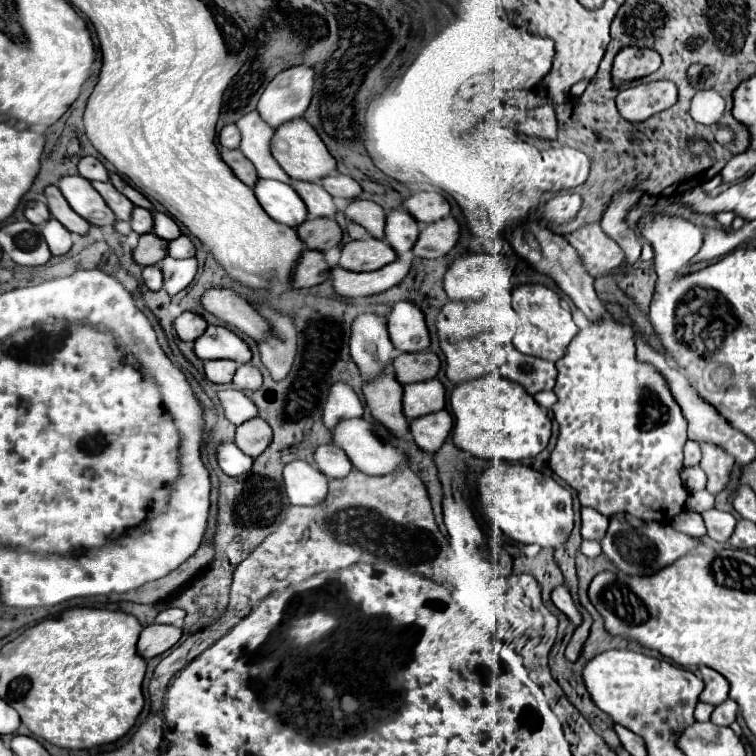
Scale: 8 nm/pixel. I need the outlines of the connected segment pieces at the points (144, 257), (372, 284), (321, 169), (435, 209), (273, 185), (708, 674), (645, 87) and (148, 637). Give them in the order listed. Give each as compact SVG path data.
M151 232L139 236L139 244L133 250L135 264L139 264L141 268L145 268L145 266L151 266L151 264L161 262L161 258L167 256L167 244L169 242L153 236Z
M395 260L389 266L375 270L375 272L349 272L339 266L333 266L329 272L331 286L335 294L343 298L359 298L359 296L373 296L397 286L409 272L411 262Z
M303 118L285 122L285 126L275 130L273 140L271 140L271 154L279 162L279 166L289 174L289 178L293 178L293 180L319 182L321 178L335 172L335 158L329 154L323 140L315 132L315 128Z
M415 192L405 202L403 208L421 224L437 222L449 216L449 202L441 192Z
M261 178L255 186L255 196L263 210L279 224L297 228L301 222L305 222L305 218L309 218L305 202L301 202L289 184Z
M703 666L699 672L701 672L703 682L705 682L705 688L699 694L699 700L713 704L713 706L719 706L721 702L725 702L729 698L729 682L713 668Z
M657 80L649 84L639 84L635 88L623 90L617 94L617 108L621 116L625 116L629 122L641 122L648 118L649 114L657 114L671 106L671 102L677 102L677 86L669 80Z
M151 624L151 626L143 628L143 632L139 636L137 650L145 660L151 660L155 656L161 656L169 648L173 648L179 642L181 634L183 634L183 630L177 626Z

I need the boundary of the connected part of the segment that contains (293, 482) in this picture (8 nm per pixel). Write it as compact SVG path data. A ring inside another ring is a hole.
M303 460L289 462L283 468L283 480L291 504L315 506L327 496L327 476Z

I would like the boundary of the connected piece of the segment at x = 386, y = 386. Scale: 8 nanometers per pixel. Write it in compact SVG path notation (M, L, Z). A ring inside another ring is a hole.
M389 370L381 378L363 386L363 396L371 410L371 416L383 424L393 436L403 438L409 430L409 420L401 412L403 386L395 380L395 374Z

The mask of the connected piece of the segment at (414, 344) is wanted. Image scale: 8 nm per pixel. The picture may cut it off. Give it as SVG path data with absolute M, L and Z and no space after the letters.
M397 302L393 306L387 330L393 346L401 352L423 352L429 348L429 330L423 312L411 302Z

